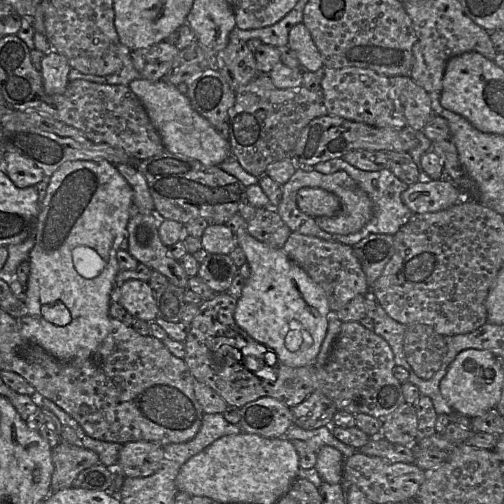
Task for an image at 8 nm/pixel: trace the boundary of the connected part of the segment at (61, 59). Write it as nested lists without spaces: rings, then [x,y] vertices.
[[[50,49],[41,61],[41,76],[44,90],[49,95],[62,94],[68,83],[71,70],[68,60],[63,55]]]

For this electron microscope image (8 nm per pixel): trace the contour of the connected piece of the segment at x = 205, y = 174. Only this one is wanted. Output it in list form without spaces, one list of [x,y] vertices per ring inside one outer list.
[[[168,151],[141,161],[134,161],[136,169],[145,177],[158,217],[187,224],[195,218],[204,218],[209,224],[226,224],[239,208],[248,203],[246,186],[235,176],[218,166],[206,166],[199,161]]]

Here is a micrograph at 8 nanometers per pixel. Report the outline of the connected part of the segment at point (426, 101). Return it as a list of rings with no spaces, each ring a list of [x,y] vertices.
[[[410,76],[390,77],[390,81],[403,106],[408,126],[416,131],[422,131],[436,115],[431,107],[429,93]]]

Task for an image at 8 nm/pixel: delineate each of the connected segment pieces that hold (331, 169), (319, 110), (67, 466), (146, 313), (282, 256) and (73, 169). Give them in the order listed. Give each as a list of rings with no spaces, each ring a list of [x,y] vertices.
[[[335,158],[325,161],[316,164],[313,168],[314,170],[323,174],[332,174],[337,171],[346,172],[371,198],[373,203],[373,217],[360,231],[352,234],[342,235],[329,233],[323,229],[315,229],[312,225],[312,223],[316,223],[315,219],[312,216],[304,215],[303,213],[300,214],[294,207],[294,211],[292,212],[287,212],[285,214],[282,212],[281,219],[285,222],[286,225],[288,223],[305,223],[306,227],[299,227],[299,230],[296,230],[297,233],[354,246],[360,240],[366,238],[370,234],[390,234],[394,236],[399,231],[399,229],[409,221],[412,215],[414,215],[414,213],[403,203],[401,198],[403,192],[408,189],[409,185],[398,179],[390,169],[383,169],[380,171],[363,171],[352,166],[343,158]]]
[[[259,73],[251,82],[235,93],[234,106],[229,110],[229,143],[231,154],[248,173],[261,177],[273,162],[295,157],[297,140],[302,130],[315,118],[328,114],[322,90],[309,91],[302,86],[296,89],[277,88],[269,74]]]
[[[60,442],[51,451],[54,470],[51,477],[51,492],[74,486],[78,475],[99,463],[98,455],[83,446]]]
[[[127,280],[119,290],[117,301],[135,318],[155,321],[157,307],[154,290],[142,280]]]
[[[249,233],[237,237],[251,274],[246,279],[241,297],[237,299],[236,323],[253,339],[271,348],[284,365],[314,365],[327,333],[328,315],[332,311],[324,290],[285,254],[283,248],[273,248]]]
[[[77,160],[65,162],[49,177],[47,190],[39,204],[39,213],[32,232],[34,245],[27,260],[29,263],[29,278],[24,287],[23,298],[26,306],[26,314],[19,319],[19,321],[22,335],[35,341],[46,352],[59,361],[71,362],[76,359],[86,359],[96,350],[109,333],[111,319],[109,307],[112,303],[112,290],[115,286],[115,279],[119,273],[116,254],[117,251],[120,250],[120,244],[123,242],[123,239],[127,239],[127,225],[131,217],[132,207],[133,192],[130,185],[118,172],[116,166],[106,160]]]

